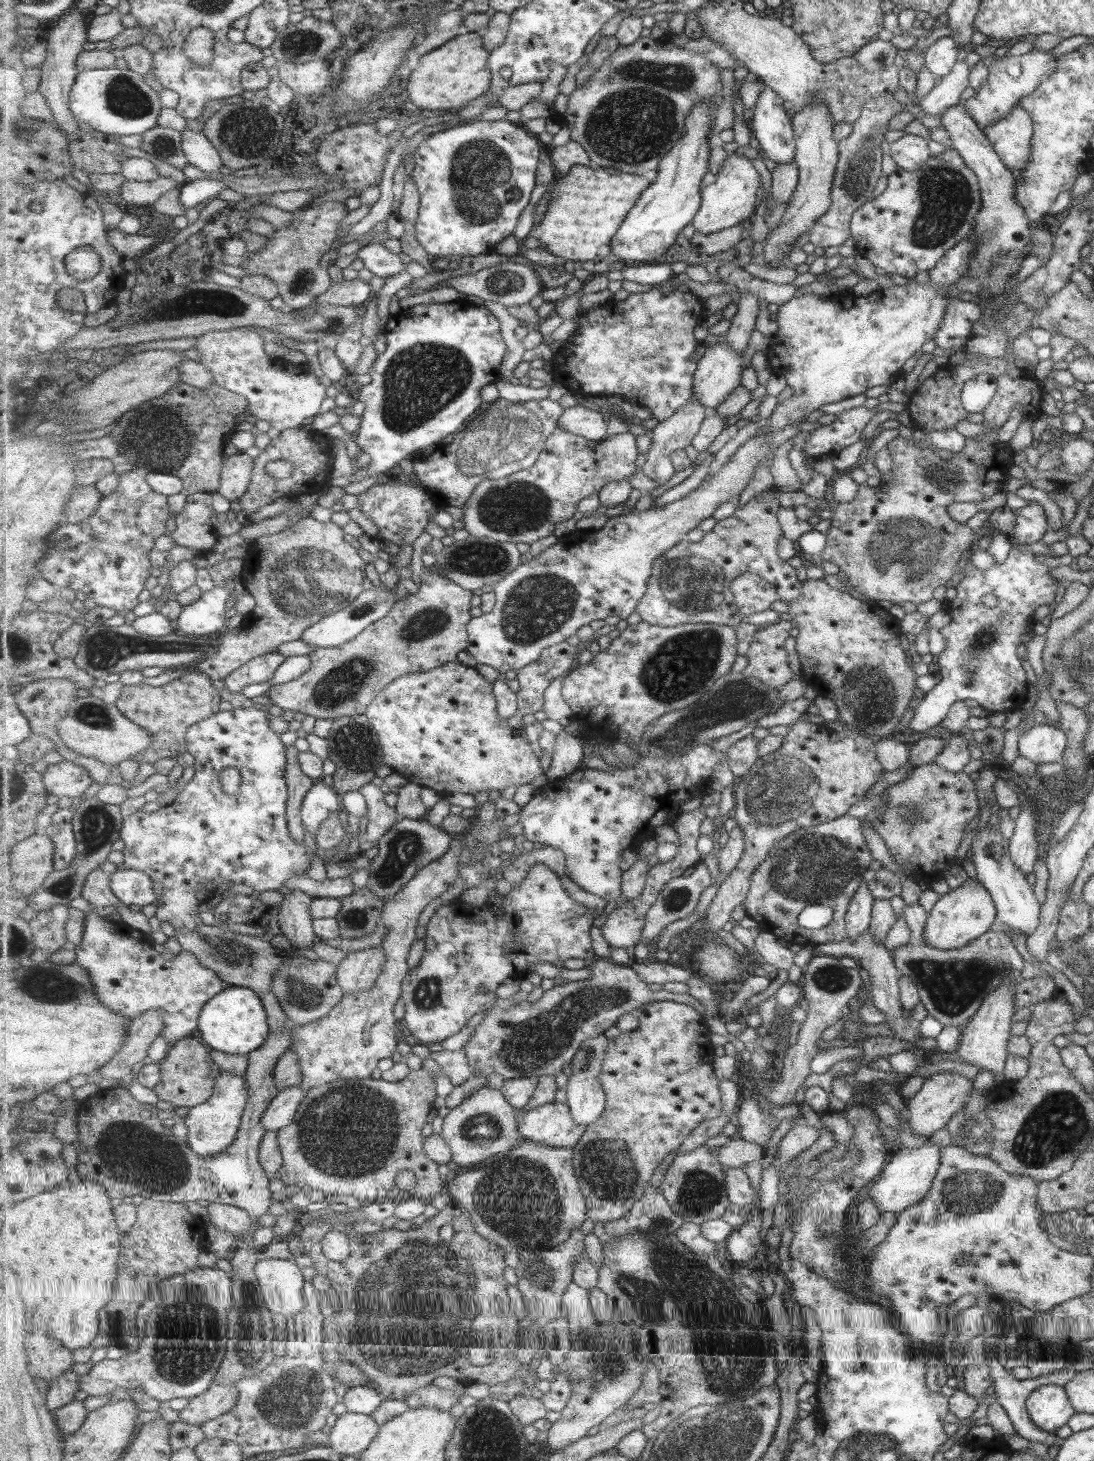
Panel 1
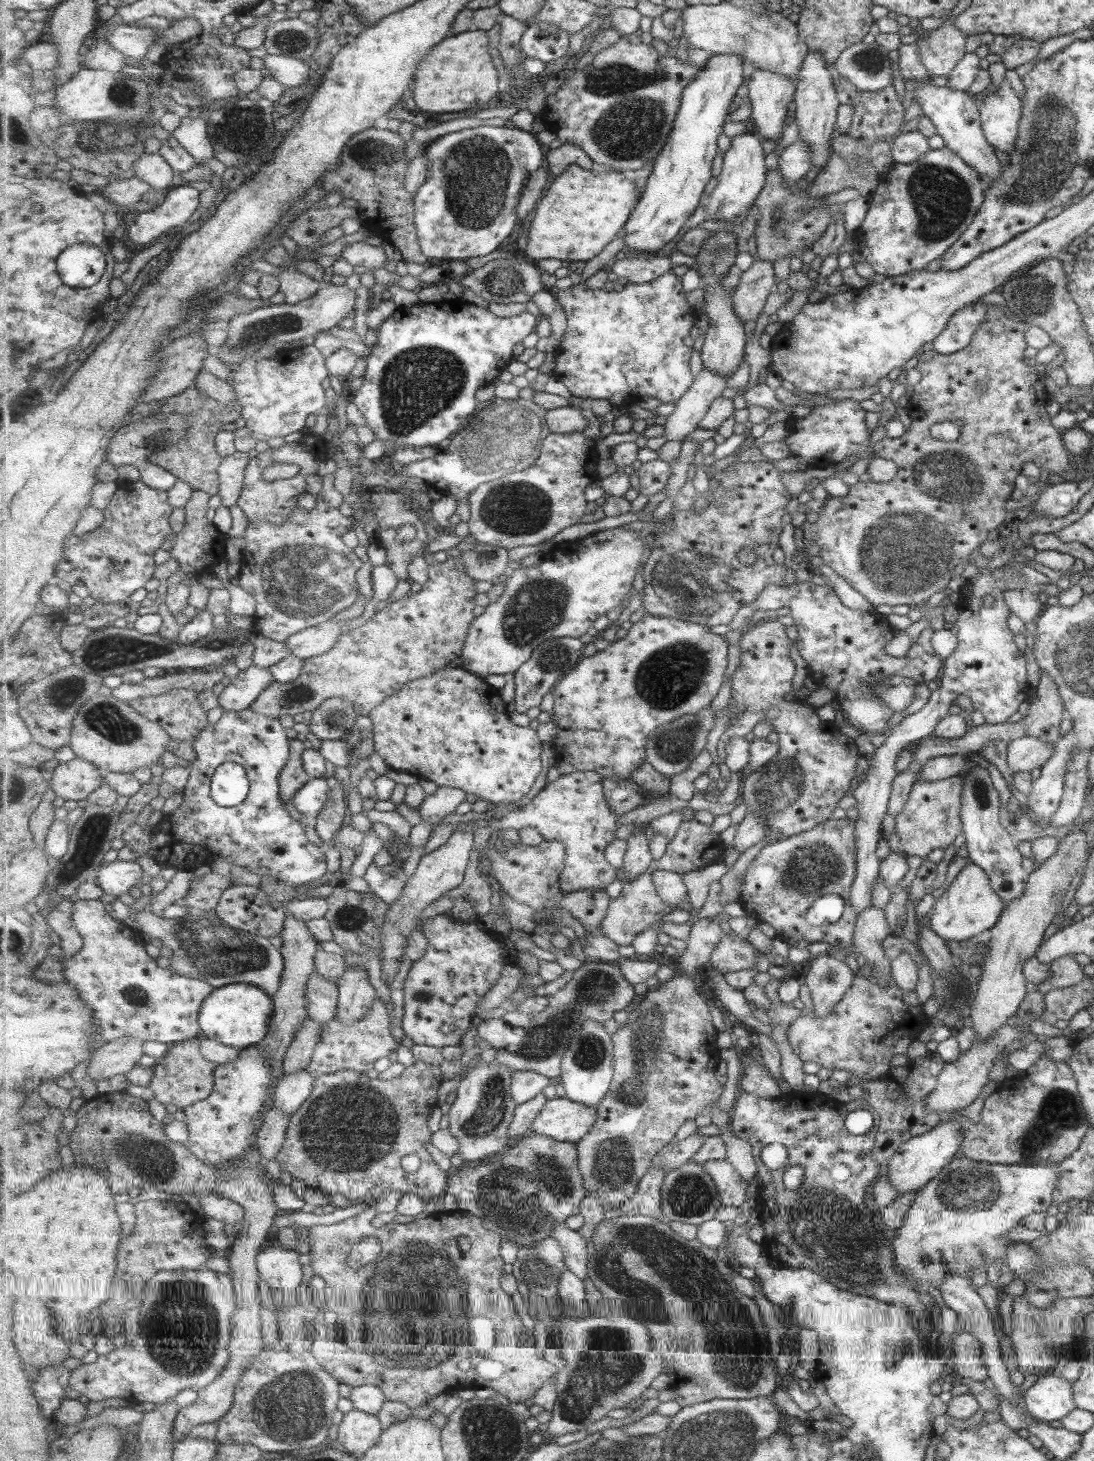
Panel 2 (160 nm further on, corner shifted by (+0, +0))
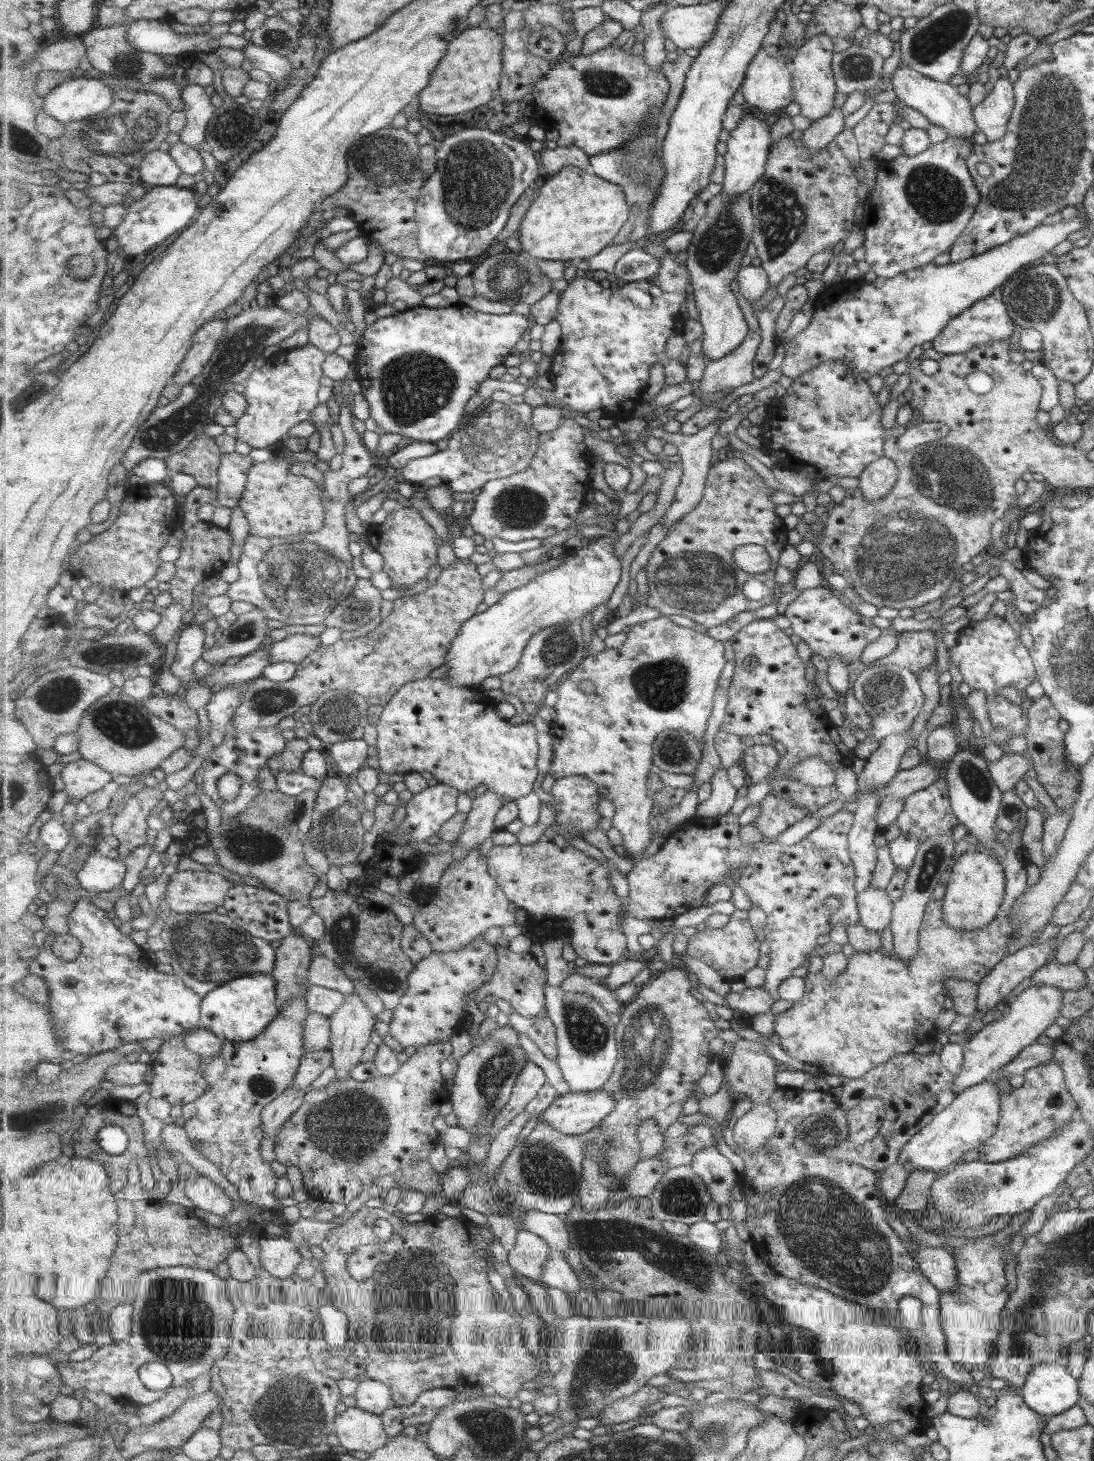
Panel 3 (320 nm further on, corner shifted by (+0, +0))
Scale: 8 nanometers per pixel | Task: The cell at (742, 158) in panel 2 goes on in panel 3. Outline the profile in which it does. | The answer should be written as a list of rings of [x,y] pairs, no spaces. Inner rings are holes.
[[[753,115],[744,116],[739,126],[729,133],[727,152],[723,156],[726,163],[726,177],[722,184],[723,190],[731,196],[739,196],[741,193],[750,191],[765,174],[773,144],[771,127],[767,121]]]

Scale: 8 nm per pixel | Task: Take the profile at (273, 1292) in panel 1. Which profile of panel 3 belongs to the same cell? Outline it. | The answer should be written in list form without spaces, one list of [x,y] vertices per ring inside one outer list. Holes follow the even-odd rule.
[[[285,1235],[276,1238],[264,1237],[260,1244],[262,1267],[273,1277],[287,1282],[289,1278],[295,1276],[297,1266],[305,1263],[298,1245]]]

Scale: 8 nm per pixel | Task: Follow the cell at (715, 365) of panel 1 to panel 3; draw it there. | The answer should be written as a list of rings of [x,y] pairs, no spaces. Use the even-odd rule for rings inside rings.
[[[722,189],[707,202],[706,215],[697,219],[691,246],[685,251],[687,269],[692,275],[694,299],[704,327],[702,353],[709,360],[719,360],[731,354],[750,334],[749,324],[739,308],[732,285],[744,268],[741,262],[749,250],[755,227],[751,192],[731,196]]]

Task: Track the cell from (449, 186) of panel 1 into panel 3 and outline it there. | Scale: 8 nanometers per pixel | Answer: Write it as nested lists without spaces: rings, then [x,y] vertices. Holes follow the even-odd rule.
[[[471,128],[446,137],[438,144],[438,169],[427,178],[417,205],[417,224],[420,224],[418,240],[420,249],[429,259],[451,263],[465,262],[473,256],[481,256],[504,231],[511,208],[531,188],[544,172],[529,139],[514,137],[508,130],[493,132],[485,128]]]

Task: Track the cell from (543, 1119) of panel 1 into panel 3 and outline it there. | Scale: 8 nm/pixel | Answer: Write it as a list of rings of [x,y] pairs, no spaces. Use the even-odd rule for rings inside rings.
[[[605,1089],[591,1092],[570,1090],[559,1096],[539,1119],[547,1121],[559,1132],[582,1135],[599,1127],[616,1106],[616,1098]]]

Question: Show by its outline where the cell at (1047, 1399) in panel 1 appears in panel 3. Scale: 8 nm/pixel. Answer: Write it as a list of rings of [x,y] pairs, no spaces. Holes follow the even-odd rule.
[[[1041,1362],[1032,1367],[1028,1378],[1020,1386],[1019,1393],[1024,1403],[1033,1409],[1033,1412],[1039,1413],[1041,1416],[1055,1416],[1067,1411],[1077,1402],[1077,1380],[1069,1376],[1065,1366],[1053,1362]]]

